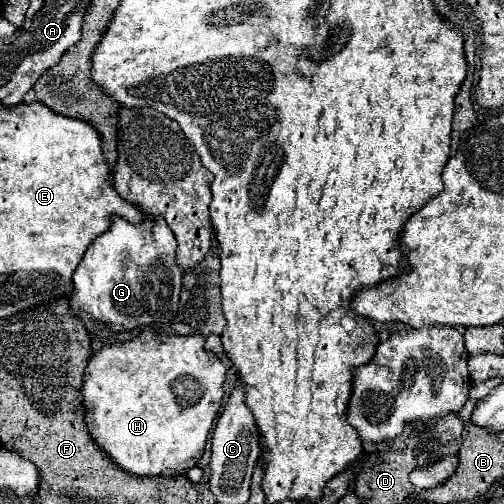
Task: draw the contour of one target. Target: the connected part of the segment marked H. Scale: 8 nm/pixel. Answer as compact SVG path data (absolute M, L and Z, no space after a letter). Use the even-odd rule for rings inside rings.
M144 330L140 336L124 342L124 344L112 344L112 346L104 346L100 352L96 352L84 372L84 386L82 386L82 398L84 398L84 408L86 408L86 426L92 434L92 438L96 440L96 444L100 444L106 454L112 458L112 462L116 462L120 468L124 468L126 472L132 472L136 476L154 476L154 474L162 474L162 476L174 476L174 474L186 474L190 468L194 468L204 452L204 444L208 438L208 432L214 424L214 418L220 410L220 402L224 398L224 378L226 378L226 366L222 364L222 360L214 354L208 352L204 348L204 336L200 334L192 334L192 336L160 336L154 330Z

